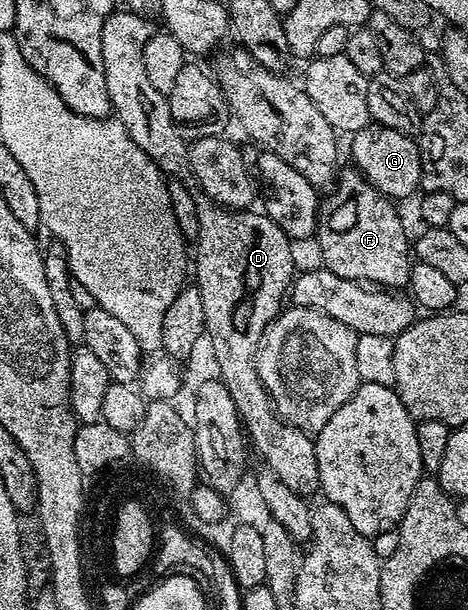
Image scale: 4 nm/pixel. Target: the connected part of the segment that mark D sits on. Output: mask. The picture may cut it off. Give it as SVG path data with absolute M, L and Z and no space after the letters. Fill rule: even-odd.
M202 192L196 194L196 211L198 212L198 236L194 239L194 246L196 246L196 254L194 250L194 274L196 270L194 285L198 288L198 292L202 296L204 333L206 335L206 342L212 345L212 358L216 361L217 368L220 369L220 371L218 371L218 377L220 381L226 384L226 392L230 392L230 396L234 399L234 408L238 408L240 424L244 428L247 441L250 443L251 449L255 451L255 453L256 450L260 453L260 458L264 461L261 463L263 463L267 469L272 470L274 476L278 476L278 480L282 480L282 484L287 484L289 488L294 488L294 492L305 496L311 496L312 493L317 493L320 484L320 477L318 476L318 456L316 455L316 443L313 435L307 430L299 430L296 426L290 425L289 422L284 421L284 419L276 413L272 405L272 398L269 397L266 392L258 376L258 368L256 367L256 353L260 347L262 336L266 332L268 325L282 313L282 307L285 305L283 302L286 302L292 288L292 279L295 278L298 273L296 258L292 255L292 246L294 246L293 239L288 238L286 232L282 232L282 228L278 228L278 224L274 224L274 220L270 220L267 214L263 212L252 214L253 212L237 212L230 210L226 206L221 206L219 202L215 202L213 198L207 198Z

